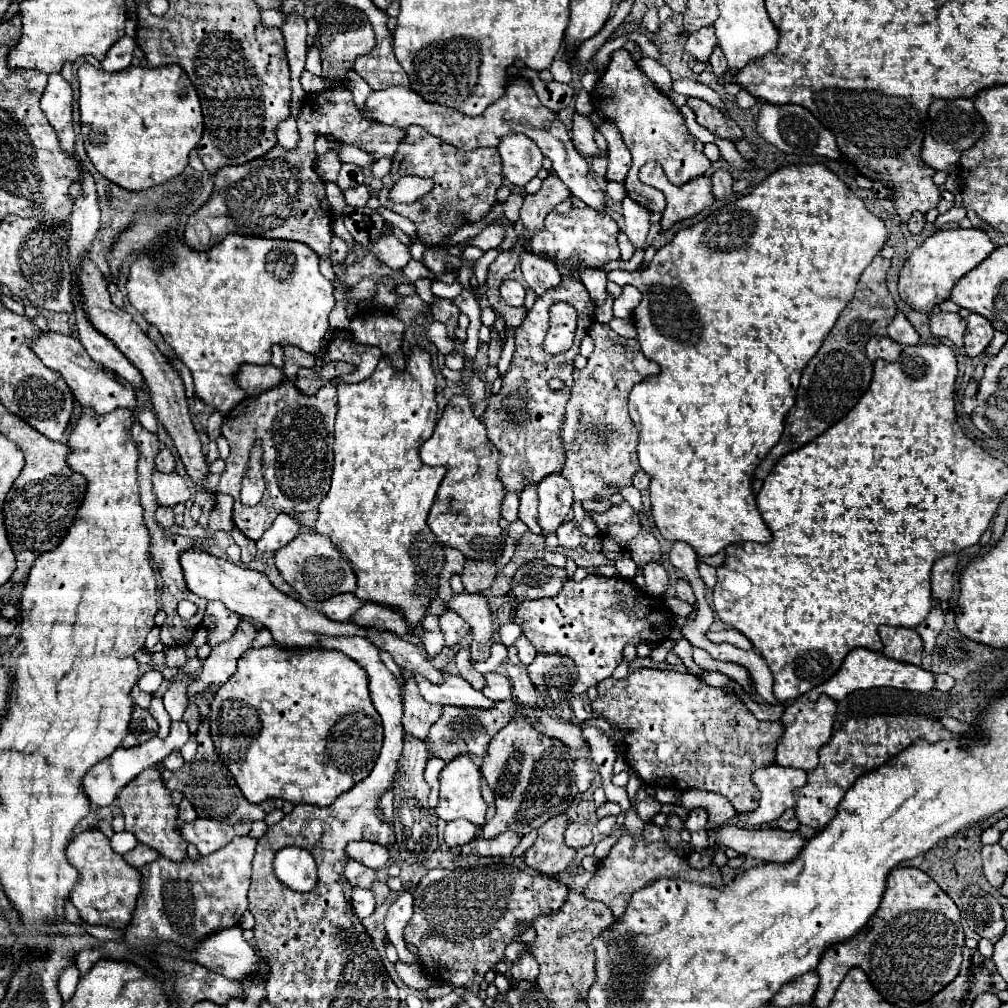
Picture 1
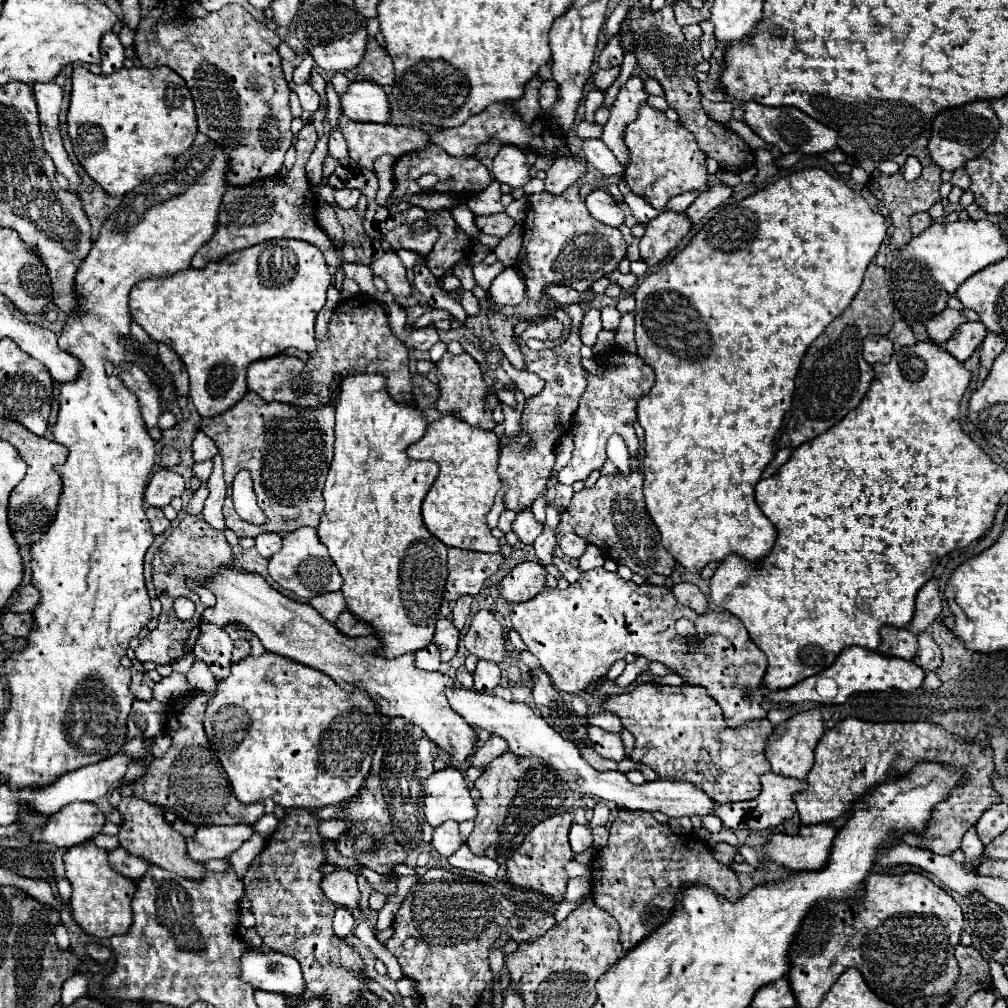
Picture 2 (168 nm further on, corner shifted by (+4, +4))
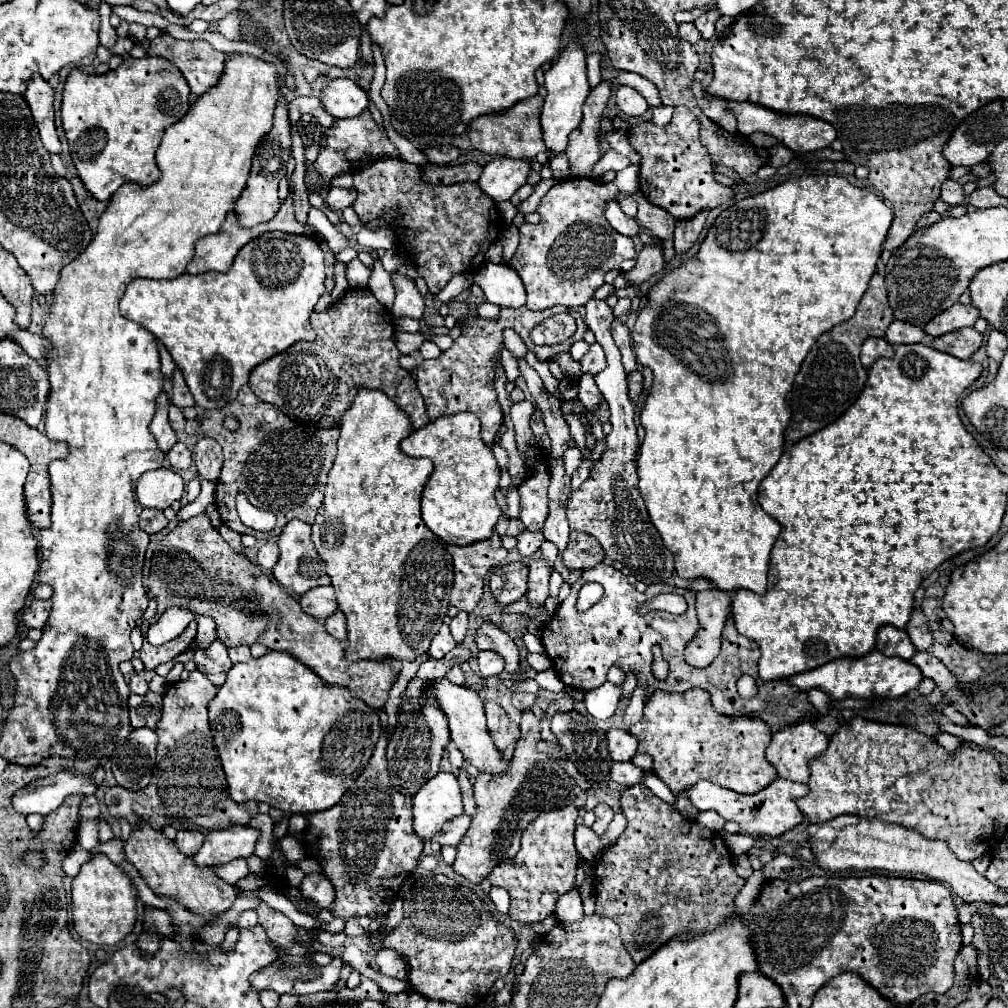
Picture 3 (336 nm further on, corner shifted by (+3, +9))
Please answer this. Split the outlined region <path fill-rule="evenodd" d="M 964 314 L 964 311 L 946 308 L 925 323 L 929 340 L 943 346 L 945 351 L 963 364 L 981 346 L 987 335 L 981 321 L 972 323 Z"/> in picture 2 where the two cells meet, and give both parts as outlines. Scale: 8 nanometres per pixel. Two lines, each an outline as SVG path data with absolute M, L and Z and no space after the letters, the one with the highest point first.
M946 308L944 312L938 313L935 317L931 317L929 321L925 323L929 340L938 346L943 346L944 343L948 342L948 339L952 337L956 329L968 321L964 314L964 311Z
M967 321L956 329L948 342L944 343L943 349L964 364L973 355L974 350L981 346L986 335L987 329L981 321Z

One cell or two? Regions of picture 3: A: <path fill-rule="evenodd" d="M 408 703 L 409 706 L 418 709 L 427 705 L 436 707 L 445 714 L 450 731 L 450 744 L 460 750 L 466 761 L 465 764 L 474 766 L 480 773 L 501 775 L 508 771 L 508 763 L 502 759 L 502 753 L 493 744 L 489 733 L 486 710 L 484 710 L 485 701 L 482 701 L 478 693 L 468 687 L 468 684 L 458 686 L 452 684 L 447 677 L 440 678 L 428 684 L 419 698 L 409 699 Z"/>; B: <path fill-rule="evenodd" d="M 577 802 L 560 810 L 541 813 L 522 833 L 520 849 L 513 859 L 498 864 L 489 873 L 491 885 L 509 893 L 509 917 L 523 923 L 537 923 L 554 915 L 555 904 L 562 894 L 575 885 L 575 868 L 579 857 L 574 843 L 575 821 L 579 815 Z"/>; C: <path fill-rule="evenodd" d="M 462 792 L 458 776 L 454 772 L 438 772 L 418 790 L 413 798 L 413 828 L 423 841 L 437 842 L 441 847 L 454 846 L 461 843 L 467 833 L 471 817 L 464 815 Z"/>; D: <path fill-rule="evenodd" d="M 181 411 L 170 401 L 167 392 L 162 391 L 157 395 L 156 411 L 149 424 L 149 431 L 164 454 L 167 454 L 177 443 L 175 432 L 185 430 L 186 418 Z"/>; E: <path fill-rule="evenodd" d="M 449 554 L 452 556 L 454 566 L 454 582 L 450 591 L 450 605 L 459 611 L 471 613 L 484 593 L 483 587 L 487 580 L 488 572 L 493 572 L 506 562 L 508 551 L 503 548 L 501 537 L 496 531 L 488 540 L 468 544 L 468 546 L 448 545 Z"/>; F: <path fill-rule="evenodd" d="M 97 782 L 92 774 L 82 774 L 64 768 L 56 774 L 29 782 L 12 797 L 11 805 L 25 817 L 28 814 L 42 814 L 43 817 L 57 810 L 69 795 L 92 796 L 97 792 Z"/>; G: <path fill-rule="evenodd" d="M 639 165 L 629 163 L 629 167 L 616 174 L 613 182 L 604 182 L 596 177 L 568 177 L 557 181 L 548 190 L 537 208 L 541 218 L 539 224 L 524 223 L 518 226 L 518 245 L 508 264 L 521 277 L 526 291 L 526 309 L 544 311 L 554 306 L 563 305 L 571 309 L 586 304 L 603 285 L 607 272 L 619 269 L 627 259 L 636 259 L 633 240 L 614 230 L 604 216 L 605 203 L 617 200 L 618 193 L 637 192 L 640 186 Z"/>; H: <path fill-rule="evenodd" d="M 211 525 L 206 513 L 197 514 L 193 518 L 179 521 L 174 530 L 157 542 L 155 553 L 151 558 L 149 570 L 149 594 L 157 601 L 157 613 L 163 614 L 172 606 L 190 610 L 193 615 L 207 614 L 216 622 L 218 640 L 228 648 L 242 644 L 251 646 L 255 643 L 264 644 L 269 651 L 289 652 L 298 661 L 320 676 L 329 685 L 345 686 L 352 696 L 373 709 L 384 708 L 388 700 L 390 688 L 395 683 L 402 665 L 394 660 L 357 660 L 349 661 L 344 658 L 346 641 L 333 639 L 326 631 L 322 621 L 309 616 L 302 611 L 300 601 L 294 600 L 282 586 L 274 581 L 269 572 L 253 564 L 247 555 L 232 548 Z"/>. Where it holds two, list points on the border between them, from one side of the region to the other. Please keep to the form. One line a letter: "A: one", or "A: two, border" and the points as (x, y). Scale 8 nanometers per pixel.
A: one
B: one
C: two, border (463, 815), (447, 819), (431, 839)
D: two, border (172, 403), (167, 408), (167, 418), (175, 431)
E: one
F: one
G: one
H: one

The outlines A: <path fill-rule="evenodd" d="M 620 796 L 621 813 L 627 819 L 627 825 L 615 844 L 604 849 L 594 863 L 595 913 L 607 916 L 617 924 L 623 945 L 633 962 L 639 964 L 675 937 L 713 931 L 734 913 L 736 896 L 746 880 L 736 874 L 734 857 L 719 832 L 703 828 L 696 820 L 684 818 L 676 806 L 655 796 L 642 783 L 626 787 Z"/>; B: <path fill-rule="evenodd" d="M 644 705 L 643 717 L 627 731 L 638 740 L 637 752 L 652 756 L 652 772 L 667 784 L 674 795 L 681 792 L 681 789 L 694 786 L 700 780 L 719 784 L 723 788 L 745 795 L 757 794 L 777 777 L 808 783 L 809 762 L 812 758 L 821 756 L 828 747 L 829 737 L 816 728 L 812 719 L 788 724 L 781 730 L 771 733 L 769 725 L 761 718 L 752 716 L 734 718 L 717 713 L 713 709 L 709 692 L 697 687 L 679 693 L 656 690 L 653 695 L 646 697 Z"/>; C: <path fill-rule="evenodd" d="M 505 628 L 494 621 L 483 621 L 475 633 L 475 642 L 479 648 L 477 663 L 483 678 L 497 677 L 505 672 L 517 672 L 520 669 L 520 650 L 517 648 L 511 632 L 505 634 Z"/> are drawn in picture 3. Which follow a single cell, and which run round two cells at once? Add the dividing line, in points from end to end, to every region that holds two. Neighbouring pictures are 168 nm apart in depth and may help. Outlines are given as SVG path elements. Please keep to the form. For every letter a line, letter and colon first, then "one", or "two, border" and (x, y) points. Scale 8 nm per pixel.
A: one
B: two, border (772, 733), (764, 755), (778, 776)
C: two, border (480, 651), (489, 649), (495, 651), (502, 658), (504, 670)

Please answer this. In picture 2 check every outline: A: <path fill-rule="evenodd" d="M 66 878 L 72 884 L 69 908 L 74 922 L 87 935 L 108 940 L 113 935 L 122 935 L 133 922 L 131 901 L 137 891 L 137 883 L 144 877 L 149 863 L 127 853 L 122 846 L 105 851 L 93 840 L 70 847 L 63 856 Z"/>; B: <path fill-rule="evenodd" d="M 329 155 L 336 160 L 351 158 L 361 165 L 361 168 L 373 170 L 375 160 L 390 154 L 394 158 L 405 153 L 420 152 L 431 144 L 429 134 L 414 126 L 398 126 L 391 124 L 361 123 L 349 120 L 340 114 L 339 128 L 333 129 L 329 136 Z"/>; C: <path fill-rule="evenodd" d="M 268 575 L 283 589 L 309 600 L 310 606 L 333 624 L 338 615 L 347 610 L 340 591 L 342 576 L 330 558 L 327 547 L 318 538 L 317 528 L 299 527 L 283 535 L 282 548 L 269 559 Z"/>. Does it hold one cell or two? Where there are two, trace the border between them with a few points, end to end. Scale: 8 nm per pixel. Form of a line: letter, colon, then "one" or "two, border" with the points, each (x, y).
A: two, border (107, 851), (107, 862), (109, 865), (136, 884)
B: two, border (339, 127), (339, 131), (346, 143), (349, 157)
C: two, border (339, 591), (323, 592), (308, 599)

